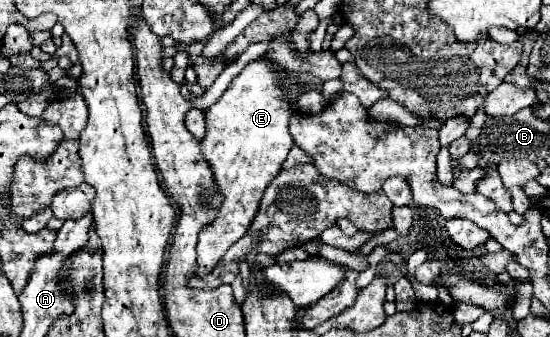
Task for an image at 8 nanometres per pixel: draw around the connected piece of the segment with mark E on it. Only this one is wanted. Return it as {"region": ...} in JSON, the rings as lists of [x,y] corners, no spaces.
{"region":[[[291,35],[275,37],[271,39],[267,53],[251,61],[229,83],[221,99],[207,109],[207,135],[201,139],[201,151],[211,163],[215,183],[225,199],[215,223],[207,225],[199,233],[197,277],[211,273],[227,249],[245,235],[249,223],[257,215],[265,187],[271,183],[271,179],[277,177],[293,147],[293,137],[289,133],[289,117],[293,109],[283,91],[285,81],[281,75],[277,75],[279,71],[315,73],[321,81],[329,81],[341,75],[341,63],[335,59],[333,51],[313,53],[307,49],[305,53],[299,53]]]}

